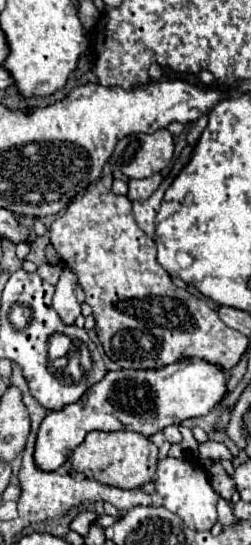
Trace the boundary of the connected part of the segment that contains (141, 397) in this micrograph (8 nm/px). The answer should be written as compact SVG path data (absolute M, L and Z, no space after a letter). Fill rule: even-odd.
M181 359L149 371L107 371L107 375L77 403L67 405L61 411L47 413L37 433L33 459L41 471L57 471L89 431L123 429L151 437L169 425L179 425L185 419L207 415L227 395L227 375L229 373L223 367L205 359Z

